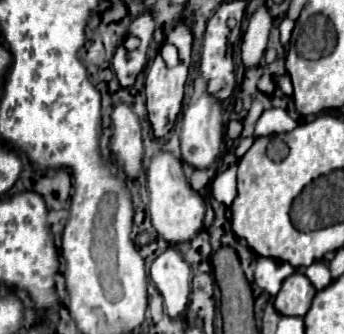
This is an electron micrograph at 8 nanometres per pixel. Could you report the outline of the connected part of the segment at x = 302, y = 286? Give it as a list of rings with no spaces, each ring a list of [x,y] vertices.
[[[294,272],[284,280],[280,292],[276,294],[274,308],[284,316],[304,316],[314,296],[316,296],[316,290],[310,284],[310,280],[304,274]]]

